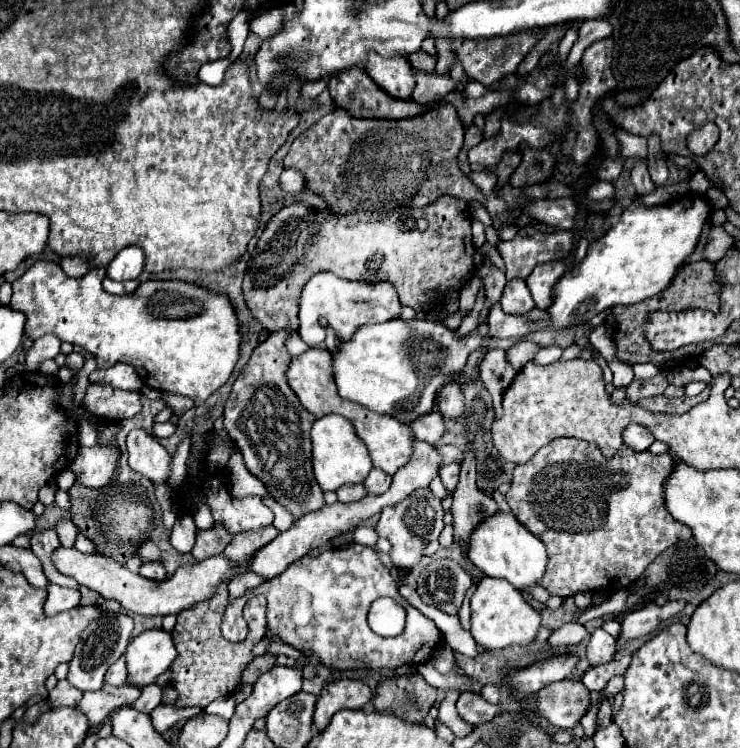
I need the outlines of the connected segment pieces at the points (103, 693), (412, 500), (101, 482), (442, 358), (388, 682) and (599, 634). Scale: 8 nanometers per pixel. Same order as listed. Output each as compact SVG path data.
M105 683L97 691L87 691L77 707L87 715L91 729L97 729L101 725L101 721L105 717L109 717L111 711L133 703L139 695L141 695L141 691L133 685L113 687L113 685Z
M417 489L411 493L411 497L399 501L399 505L387 507L381 511L381 519L375 527L375 531L381 537L387 537L391 541L391 561L399 569L413 569L421 555L423 547L429 541L435 541L443 529L443 507L441 499L431 493L431 489Z
M81 447L75 461L69 465L77 473L77 481L83 487L101 489L109 483L117 461L117 451L111 447Z
M397 319L397 321L379 323L379 325L363 325L353 335L351 341L341 343L339 353L333 353L335 383L339 387L341 397L355 401L355 403L359 403L371 411L389 413L403 423L411 423L413 419L417 419L425 413L431 413L439 387L443 387L451 379L451 375L461 373L469 355L477 349L481 349L481 337L479 335L457 337L455 331L447 329L439 321L417 319L413 323L407 323L405 319Z
M401 675L383 679L373 697L377 713L395 713L405 723L423 723L429 709L439 699L439 691L431 687L423 675Z
M595 627L591 631L591 639L587 645L587 659L589 665L599 665L615 659L615 637L611 637L607 631L601 627Z

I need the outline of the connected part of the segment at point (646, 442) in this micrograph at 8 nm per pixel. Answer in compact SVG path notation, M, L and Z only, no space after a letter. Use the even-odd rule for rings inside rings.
M631 423L623 433L623 443L627 443L633 451L647 451L653 441L655 441L655 437L645 425Z

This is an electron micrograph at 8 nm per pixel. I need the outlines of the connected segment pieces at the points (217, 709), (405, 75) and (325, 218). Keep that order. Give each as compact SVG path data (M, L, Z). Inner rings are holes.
M231 695L223 699L215 699L211 705L207 705L207 713L221 715L223 719L229 719L233 715L233 709L235 709L235 699Z
M369 53L365 71L391 97L411 97L415 79L407 57L379 57L379 53Z
M443 195L439 201L425 205L423 209L393 209L391 213L365 213L353 211L343 217L335 215L331 209L315 211L305 203L295 203L281 209L277 215L271 217L267 227L263 229L259 243L251 255L247 265L247 277L243 281L243 293L249 311L253 317L261 321L261 325L273 333L279 329L293 329L297 333L297 313L299 313L299 291L309 281L313 273L331 271L341 279L365 281L365 283L381 283L387 281L397 287L401 305L413 307L415 311L425 311L429 305L445 301L449 291L459 291L465 281L473 273L473 255L475 245L471 239L471 211L469 205L457 197ZM251 273L267 273L269 281L261 281L261 277L253 279Z

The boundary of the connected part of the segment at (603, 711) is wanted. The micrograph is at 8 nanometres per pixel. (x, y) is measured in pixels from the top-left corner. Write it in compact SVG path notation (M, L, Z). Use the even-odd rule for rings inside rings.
M613 699L601 703L597 713L597 727L607 727L611 723L611 705L613 705Z

